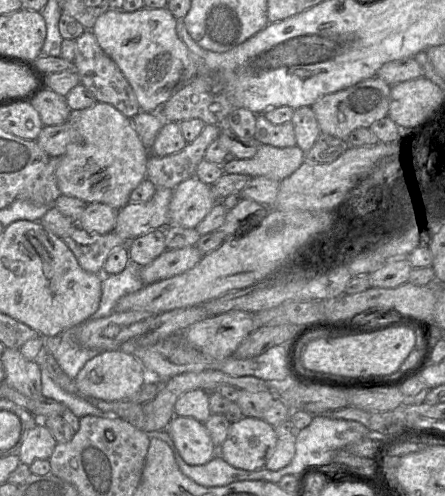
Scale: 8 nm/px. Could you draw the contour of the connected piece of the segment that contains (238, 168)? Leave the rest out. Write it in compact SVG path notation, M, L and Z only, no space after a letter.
M261 144L252 158L234 159L222 165L229 174L245 174L251 177L265 176L282 181L294 173L305 160L305 152L298 146L274 147Z

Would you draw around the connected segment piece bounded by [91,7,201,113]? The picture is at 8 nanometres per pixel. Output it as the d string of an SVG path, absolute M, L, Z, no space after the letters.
M143 7L134 12L108 9L97 18L91 31L132 86L141 111L158 112L176 91L201 72L200 58L178 37L176 18L166 7Z

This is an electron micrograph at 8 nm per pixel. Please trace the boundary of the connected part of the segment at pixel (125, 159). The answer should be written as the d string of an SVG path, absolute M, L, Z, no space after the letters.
M96 102L89 108L71 111L68 121L77 132L77 140L68 145L58 162L56 180L61 193L86 203L104 203L120 210L130 202L131 192L147 178L146 165L150 154L131 119L108 103Z

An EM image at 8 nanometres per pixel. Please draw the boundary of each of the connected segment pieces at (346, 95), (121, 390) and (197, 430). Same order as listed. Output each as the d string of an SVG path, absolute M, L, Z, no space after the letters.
M374 76L364 79L346 89L326 94L319 98L311 107L316 115L321 132L347 141L349 134L355 129L359 127L370 127L375 121L388 116L390 92L391 85L378 76Z
M116 349L105 350L94 356L86 362L74 380L82 395L111 402L126 400L133 396L139 391L147 378L145 369L136 357Z
M174 416L167 431L182 459L189 465L203 465L218 454L204 423L184 416Z

